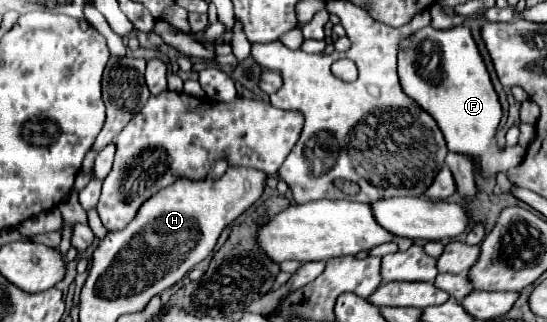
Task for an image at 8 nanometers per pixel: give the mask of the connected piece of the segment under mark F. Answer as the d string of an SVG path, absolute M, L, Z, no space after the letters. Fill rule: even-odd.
M457 25L457 27L441 29L441 31L433 29L433 27L423 27L423 29L415 31L411 37L403 39L399 43L399 51L397 51L397 75L399 75L399 83L401 83L401 89L405 91L405 95L409 95L413 101L417 101L419 107L437 121L437 125L441 127L441 131L445 135L449 151L473 155L473 159L477 161L477 175L487 177L487 175L495 175L495 173L507 173L511 167L517 167L521 163L521 159L525 157L525 149L499 151L495 147L495 133L497 133L497 125L501 119L501 105L499 105L497 93L491 85L485 61L477 49L477 43L467 25ZM433 59L437 61L439 71L437 71L437 75L431 75L435 79L427 79L429 73L425 71L425 67Z

